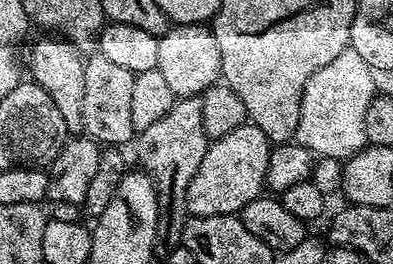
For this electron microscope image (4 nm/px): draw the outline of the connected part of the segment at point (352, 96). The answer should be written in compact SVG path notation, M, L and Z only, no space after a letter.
M352 48L340 51L328 67L320 67L304 87L300 103L300 121L296 123L294 141L306 151L321 157L347 159L365 149L368 142L364 131L364 111L374 102L375 70L370 68Z

